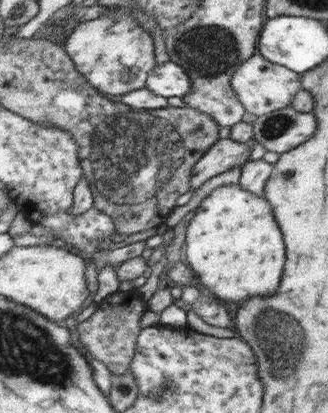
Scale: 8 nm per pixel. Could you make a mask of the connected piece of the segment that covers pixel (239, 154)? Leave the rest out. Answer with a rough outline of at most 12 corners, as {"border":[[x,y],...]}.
{"border":[[221,139],[197,162],[195,192],[214,176],[251,158],[247,143]]}

